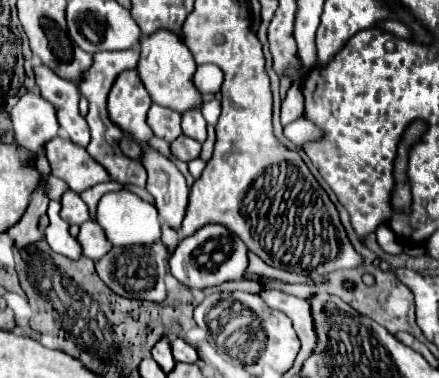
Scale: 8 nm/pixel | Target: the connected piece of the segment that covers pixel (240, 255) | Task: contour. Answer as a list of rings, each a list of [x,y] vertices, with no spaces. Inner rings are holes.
[[[204,224],[192,236],[180,240],[174,256],[170,258],[172,276],[188,288],[208,288],[218,286],[228,280],[244,278],[248,268],[248,248],[246,244],[222,224]]]

